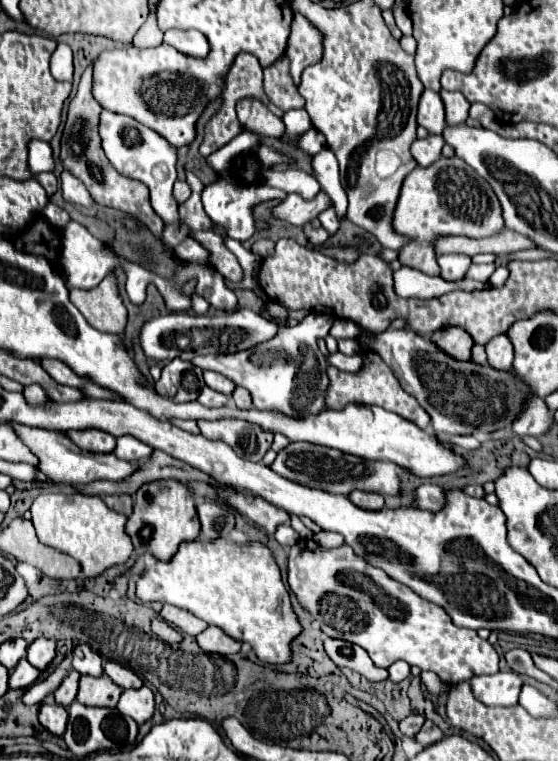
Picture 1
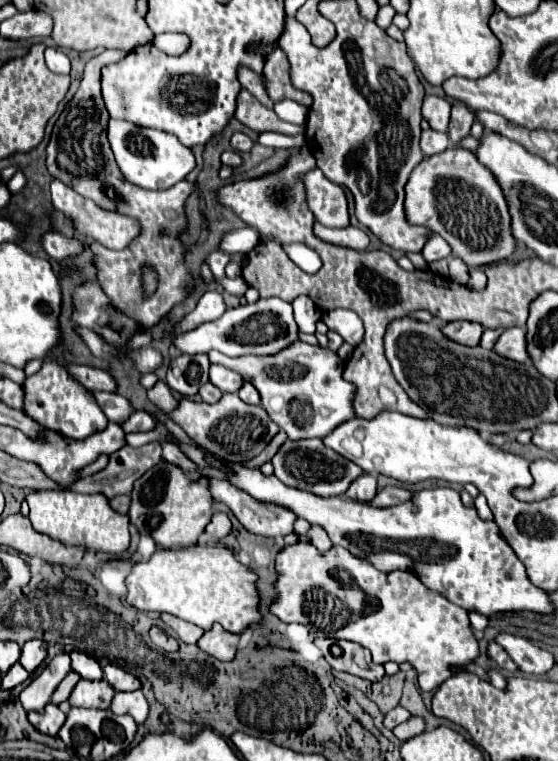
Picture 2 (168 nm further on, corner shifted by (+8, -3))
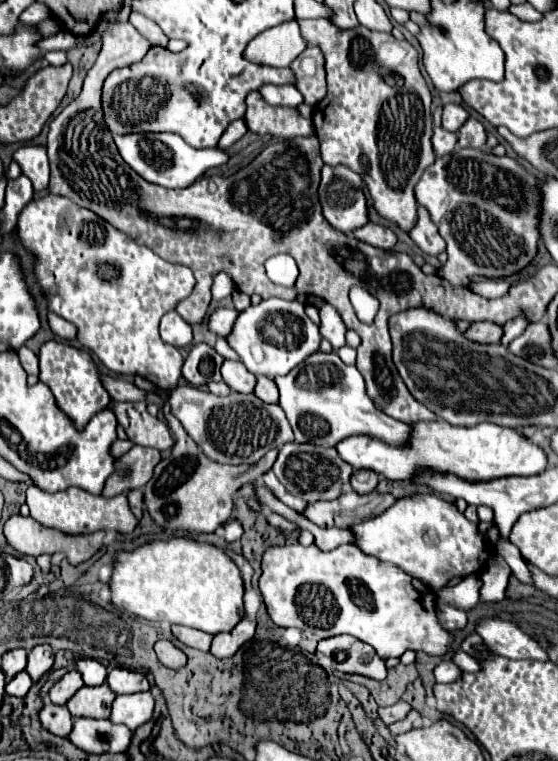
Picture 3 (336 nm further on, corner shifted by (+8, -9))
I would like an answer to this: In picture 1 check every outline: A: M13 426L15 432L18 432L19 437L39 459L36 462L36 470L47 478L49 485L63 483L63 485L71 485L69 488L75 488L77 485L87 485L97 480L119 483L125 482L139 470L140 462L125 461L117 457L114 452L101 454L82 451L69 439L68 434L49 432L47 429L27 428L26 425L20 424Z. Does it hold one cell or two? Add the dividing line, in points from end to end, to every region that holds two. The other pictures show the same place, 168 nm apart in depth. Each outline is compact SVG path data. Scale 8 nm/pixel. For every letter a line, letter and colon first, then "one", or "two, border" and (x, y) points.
A: one

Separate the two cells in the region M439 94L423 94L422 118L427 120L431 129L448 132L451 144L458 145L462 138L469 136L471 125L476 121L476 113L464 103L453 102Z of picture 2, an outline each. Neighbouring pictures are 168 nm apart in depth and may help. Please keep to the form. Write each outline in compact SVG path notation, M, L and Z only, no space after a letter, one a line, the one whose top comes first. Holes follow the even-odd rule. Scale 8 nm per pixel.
M423 94L422 118L427 120L431 129L448 132L453 100L439 94L440 96Z
M453 102L448 135L451 144L458 145L462 138L469 136L471 125L476 121L476 113L464 103Z

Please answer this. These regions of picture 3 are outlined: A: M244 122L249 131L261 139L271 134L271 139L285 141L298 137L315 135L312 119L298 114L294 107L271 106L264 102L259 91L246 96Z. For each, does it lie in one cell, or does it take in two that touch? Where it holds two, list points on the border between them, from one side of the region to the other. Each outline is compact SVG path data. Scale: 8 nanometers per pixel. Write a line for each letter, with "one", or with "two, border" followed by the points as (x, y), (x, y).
A: one

